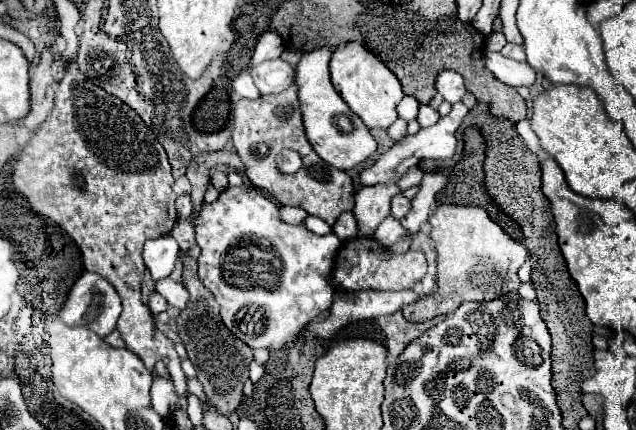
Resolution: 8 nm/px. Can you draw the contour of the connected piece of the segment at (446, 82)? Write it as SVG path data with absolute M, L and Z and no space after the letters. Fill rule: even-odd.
M441 71L437 75L437 91L449 101L449 103L457 103L463 99L463 95L467 93L465 89L465 81L459 73L455 71Z

